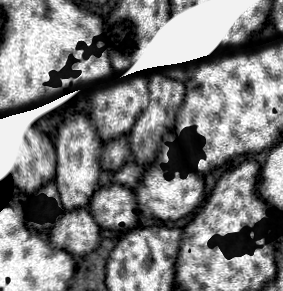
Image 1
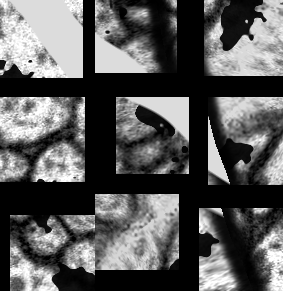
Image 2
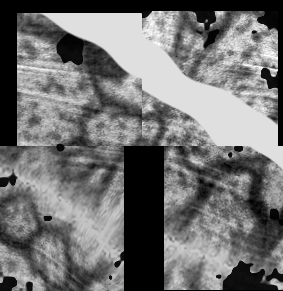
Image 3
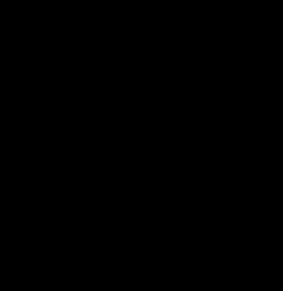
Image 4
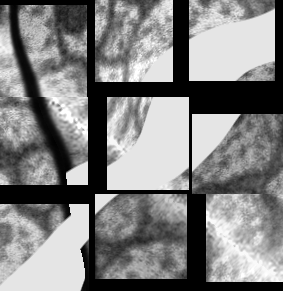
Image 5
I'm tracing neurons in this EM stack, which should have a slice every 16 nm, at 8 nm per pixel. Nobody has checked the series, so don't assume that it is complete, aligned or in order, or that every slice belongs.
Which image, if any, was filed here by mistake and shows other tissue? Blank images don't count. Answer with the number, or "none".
none

